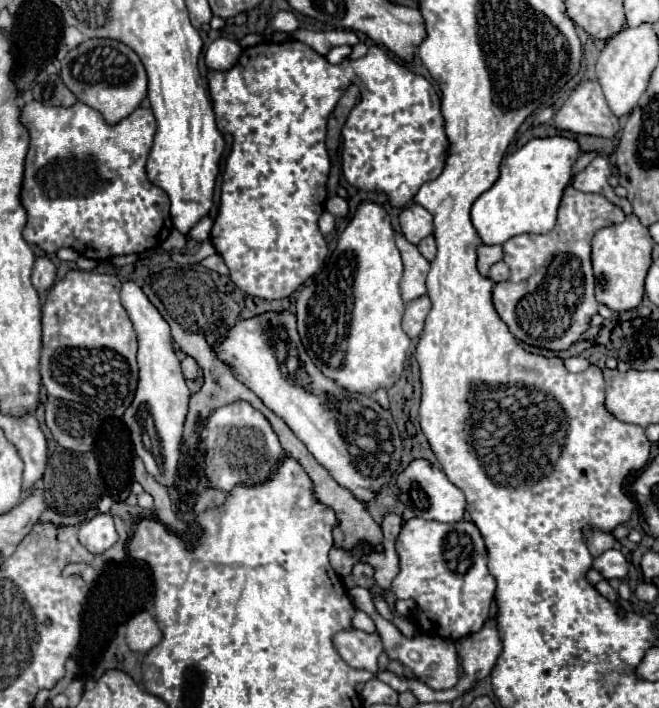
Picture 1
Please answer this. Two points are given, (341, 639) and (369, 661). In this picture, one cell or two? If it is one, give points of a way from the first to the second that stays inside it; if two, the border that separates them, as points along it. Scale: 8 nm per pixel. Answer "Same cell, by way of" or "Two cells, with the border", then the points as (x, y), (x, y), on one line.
Same cell, by way of (356, 647)

